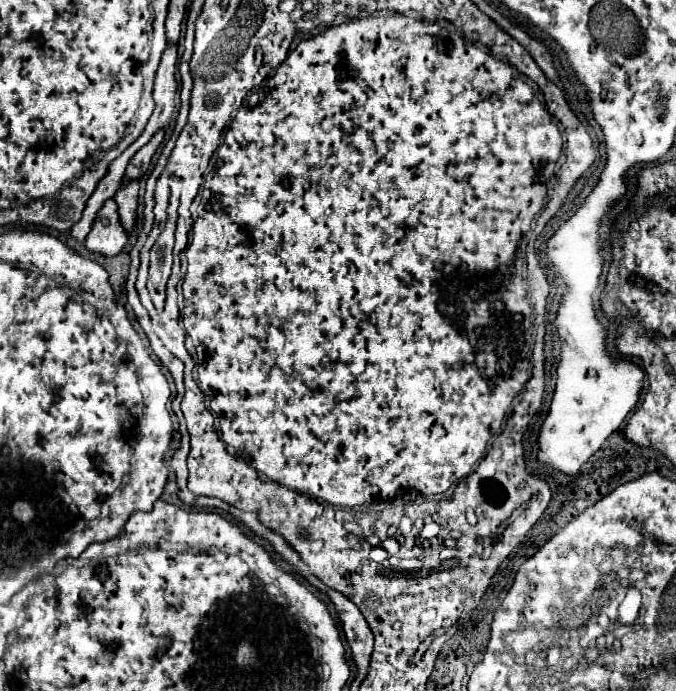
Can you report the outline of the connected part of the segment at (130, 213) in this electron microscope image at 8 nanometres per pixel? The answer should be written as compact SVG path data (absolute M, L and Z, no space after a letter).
M129 180L129 184L121 186L115 194L115 202L119 206L119 218L127 232L135 226L135 210L137 210L137 194L139 194L139 180Z

